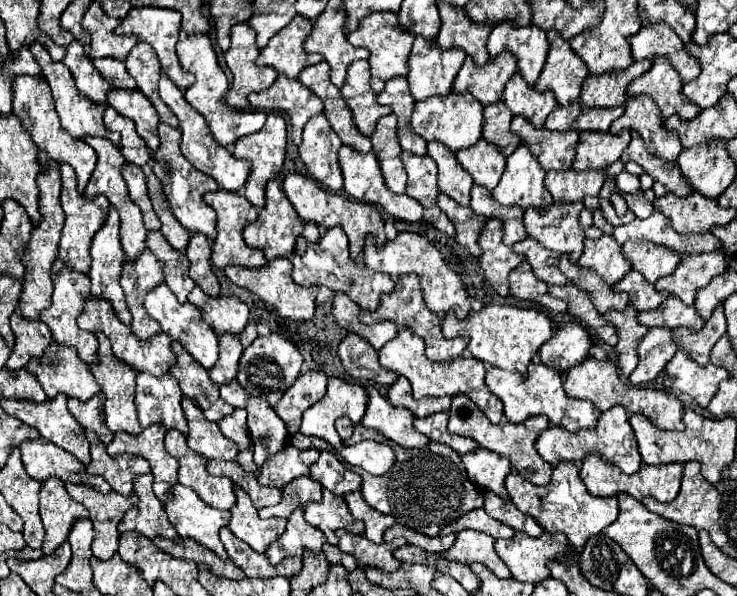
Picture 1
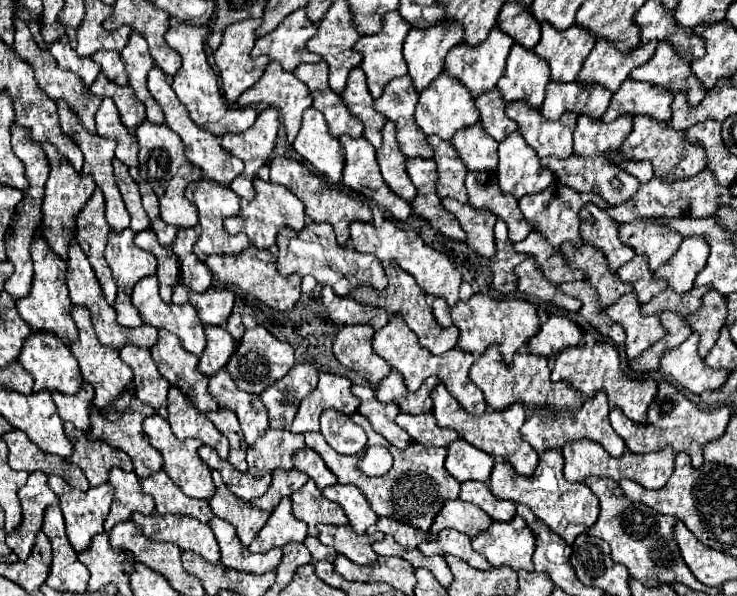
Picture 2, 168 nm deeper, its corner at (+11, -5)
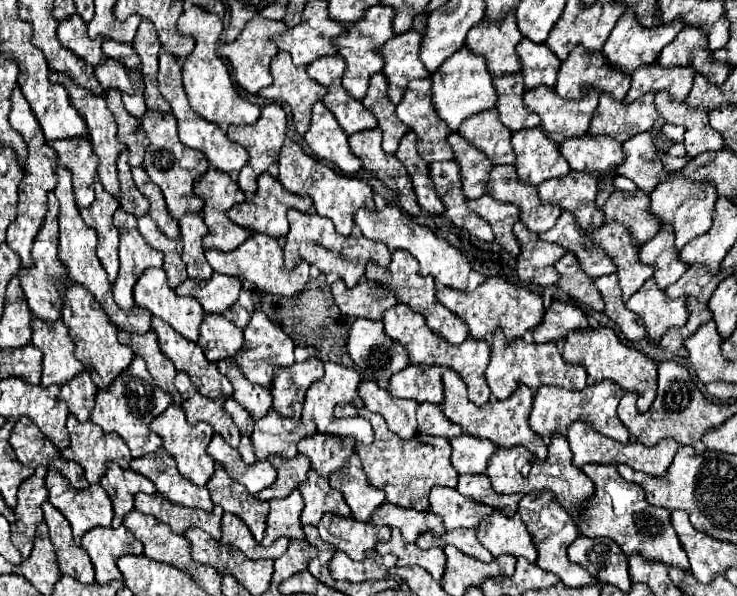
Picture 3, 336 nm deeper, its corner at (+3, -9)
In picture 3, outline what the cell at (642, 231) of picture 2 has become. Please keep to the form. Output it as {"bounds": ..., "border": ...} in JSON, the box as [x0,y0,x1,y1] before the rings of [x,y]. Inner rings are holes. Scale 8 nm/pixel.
{"bounds":[650,171,718,251],"border":[[[670,171],[668,179],[656,185],[656,191],[650,193],[650,199],[650,209],[660,217],[660,221],[672,225],[676,233],[676,249],[680,251],[690,239],[708,231],[708,227],[712,225],[712,211],[718,195],[712,183],[692,183],[692,179],[684,179],[680,171]]]}

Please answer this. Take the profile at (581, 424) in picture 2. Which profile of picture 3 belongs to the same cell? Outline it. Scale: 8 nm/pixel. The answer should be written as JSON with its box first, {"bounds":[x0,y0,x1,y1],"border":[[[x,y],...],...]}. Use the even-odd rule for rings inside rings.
{"bounds":[528,379,628,443],"border":[[[608,379],[594,383],[594,385],[586,385],[584,391],[568,391],[568,389],[556,387],[556,385],[542,385],[534,395],[528,425],[540,437],[550,439],[554,433],[566,433],[566,429],[570,427],[572,421],[584,419],[584,421],[592,423],[592,427],[596,431],[600,431],[602,435],[608,435],[610,439],[620,441],[620,443],[628,443],[628,429],[620,423],[620,419],[616,415],[616,407],[618,407],[622,395],[624,395],[624,389],[618,383],[612,383]]]}

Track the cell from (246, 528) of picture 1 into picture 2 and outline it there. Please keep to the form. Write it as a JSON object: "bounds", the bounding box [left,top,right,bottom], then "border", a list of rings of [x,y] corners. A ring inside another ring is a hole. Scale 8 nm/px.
{"bounds":[208,471,268,547],"border":[[[212,471],[212,479],[216,483],[216,493],[214,497],[208,501],[214,515],[232,523],[236,529],[236,535],[240,537],[240,543],[244,547],[248,547],[254,539],[254,535],[264,527],[264,523],[268,521],[268,511],[260,511],[256,507],[252,507],[250,503],[238,499],[222,481],[218,471]]]}

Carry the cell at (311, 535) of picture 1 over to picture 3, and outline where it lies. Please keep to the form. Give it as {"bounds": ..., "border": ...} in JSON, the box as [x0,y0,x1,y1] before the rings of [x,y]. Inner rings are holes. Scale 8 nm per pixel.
{"bounds":[262,489,304,547],"border":[[[294,489],[284,499],[272,499],[268,505],[270,505],[270,513],[266,519],[266,533],[262,539],[262,543],[266,547],[272,545],[278,537],[304,539],[304,531],[302,531],[302,523],[300,523],[302,495],[298,489]]]}

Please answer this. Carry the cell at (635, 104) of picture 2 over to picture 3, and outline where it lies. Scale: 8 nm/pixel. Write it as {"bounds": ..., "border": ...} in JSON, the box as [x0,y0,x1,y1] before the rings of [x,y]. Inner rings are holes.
{"bounds":[626,63,694,103],"border":[[[648,63],[648,67],[640,67],[640,71],[632,73],[632,87],[626,95],[626,101],[632,103],[642,93],[668,89],[676,101],[684,101],[688,91],[692,89],[694,71],[692,67],[656,67],[656,63]]]}

